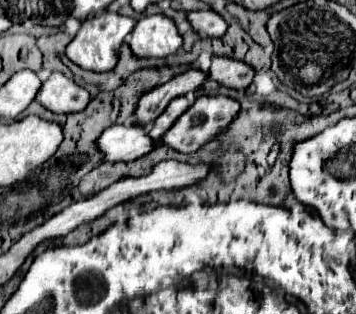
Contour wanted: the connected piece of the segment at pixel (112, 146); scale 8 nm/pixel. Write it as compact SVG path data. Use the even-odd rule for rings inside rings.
M112 125L102 133L102 137L98 139L98 145L100 145L100 151L104 151L106 161L136 161L136 159L144 157L146 153L150 153L156 147L156 141L152 137L148 137L148 133L142 125L132 125L132 127Z

